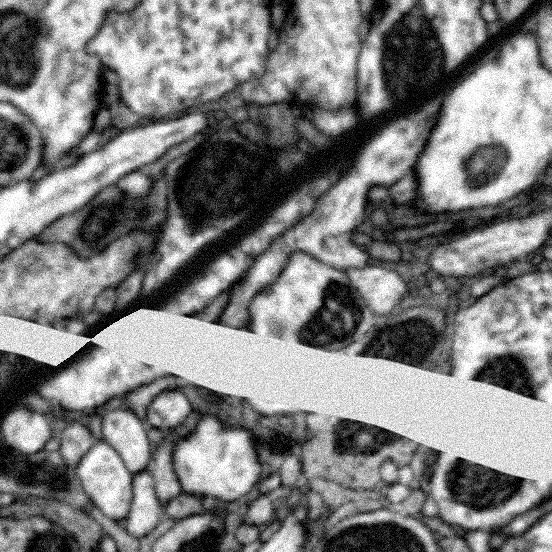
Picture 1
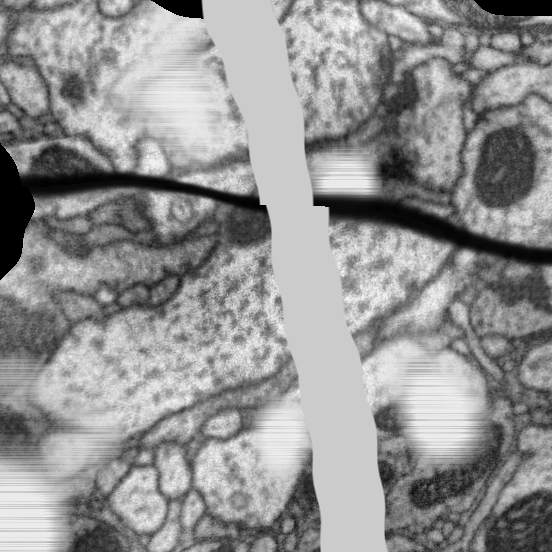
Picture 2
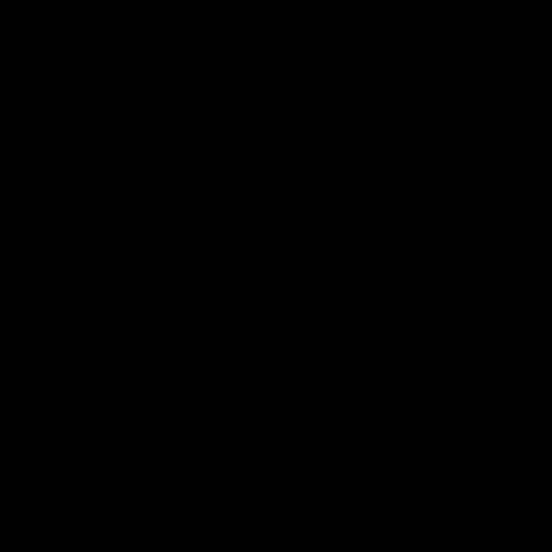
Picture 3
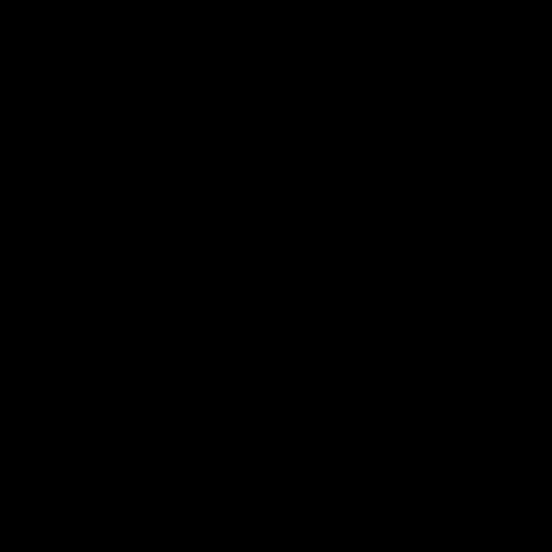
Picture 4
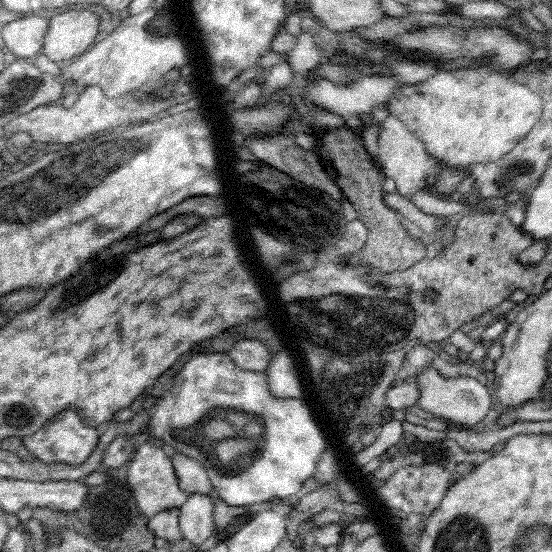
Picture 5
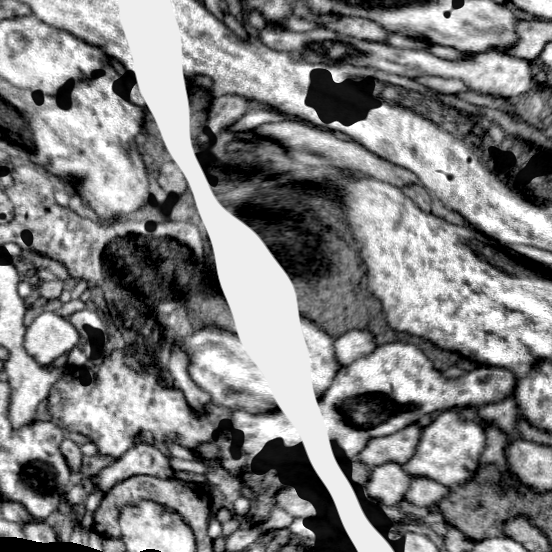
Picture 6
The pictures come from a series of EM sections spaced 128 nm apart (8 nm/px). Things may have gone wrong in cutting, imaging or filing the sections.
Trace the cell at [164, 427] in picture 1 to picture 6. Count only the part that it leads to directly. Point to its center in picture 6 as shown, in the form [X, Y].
[352, 346]

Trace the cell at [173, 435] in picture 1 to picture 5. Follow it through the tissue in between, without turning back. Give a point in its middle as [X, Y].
[196, 515]

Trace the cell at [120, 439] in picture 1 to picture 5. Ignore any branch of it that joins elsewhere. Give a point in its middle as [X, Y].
[192, 477]

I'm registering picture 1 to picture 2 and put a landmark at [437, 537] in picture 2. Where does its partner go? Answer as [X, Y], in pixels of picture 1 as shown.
[382, 492]

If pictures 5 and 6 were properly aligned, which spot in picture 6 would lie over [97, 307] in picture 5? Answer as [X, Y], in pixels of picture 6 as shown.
[480, 268]

